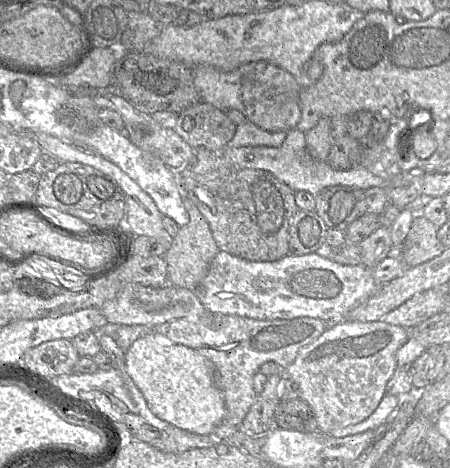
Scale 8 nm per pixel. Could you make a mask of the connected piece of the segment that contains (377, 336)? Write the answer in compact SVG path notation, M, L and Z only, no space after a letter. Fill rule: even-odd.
M380 320L341 322L329 326L319 338L298 352L293 363L284 371L287 377L297 383L299 397L312 409L321 434L331 435L334 430L360 423L376 410L386 394L385 386L397 368L396 352L409 339L409 330Z

